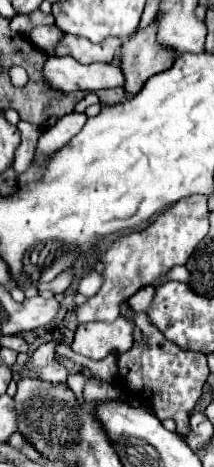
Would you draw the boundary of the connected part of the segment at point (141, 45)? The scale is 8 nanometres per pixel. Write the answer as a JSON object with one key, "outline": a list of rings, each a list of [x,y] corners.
{"outline":[[[158,19],[144,27],[138,29],[124,45],[122,45],[122,71],[126,77],[126,93],[136,95],[144,83],[156,75],[172,67],[176,55],[170,49],[160,49],[156,45],[156,29],[158,29]]]}

